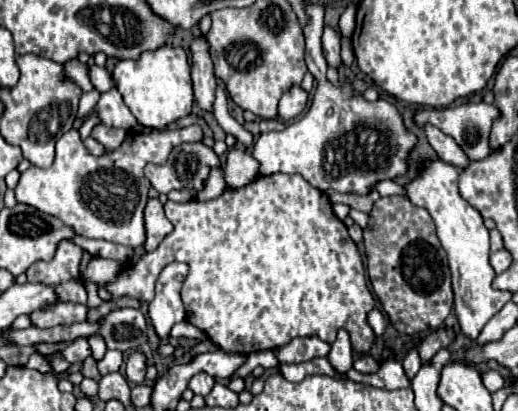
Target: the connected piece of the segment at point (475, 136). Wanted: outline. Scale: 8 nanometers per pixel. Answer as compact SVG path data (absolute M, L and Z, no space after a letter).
M462 104L462 106L454 106L454 108L424 108L418 110L414 114L414 124L424 128L426 124L432 124L436 128L440 128L444 134L452 136L456 140L456 144L468 154L470 160L482 160L486 156L492 154L490 146L488 146L488 134L490 134L490 126L492 120L498 116L498 110L492 104Z

